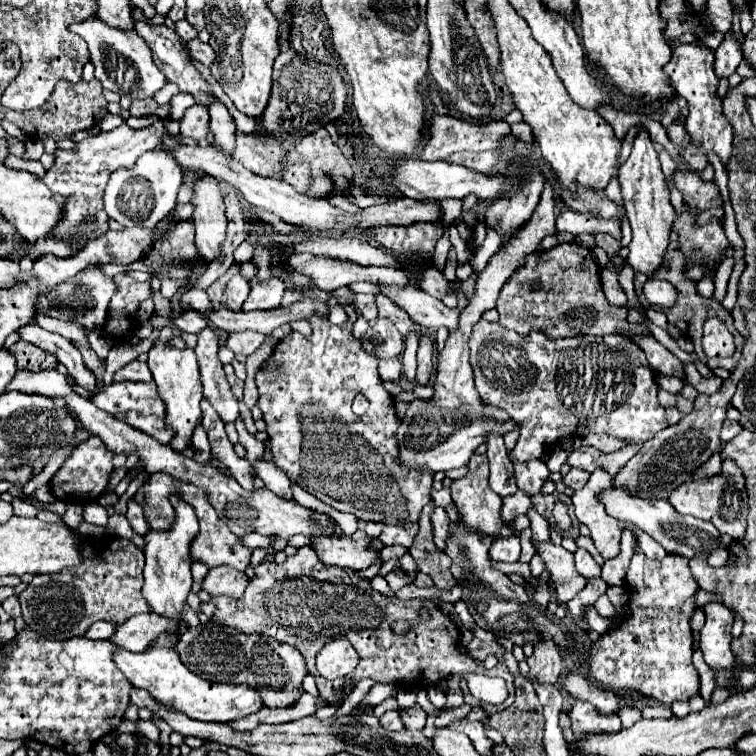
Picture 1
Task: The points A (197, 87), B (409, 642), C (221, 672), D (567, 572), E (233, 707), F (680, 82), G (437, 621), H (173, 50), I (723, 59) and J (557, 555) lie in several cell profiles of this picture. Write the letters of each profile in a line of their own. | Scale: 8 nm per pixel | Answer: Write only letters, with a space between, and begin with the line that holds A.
A H
B G
C
D J
E
F
I

